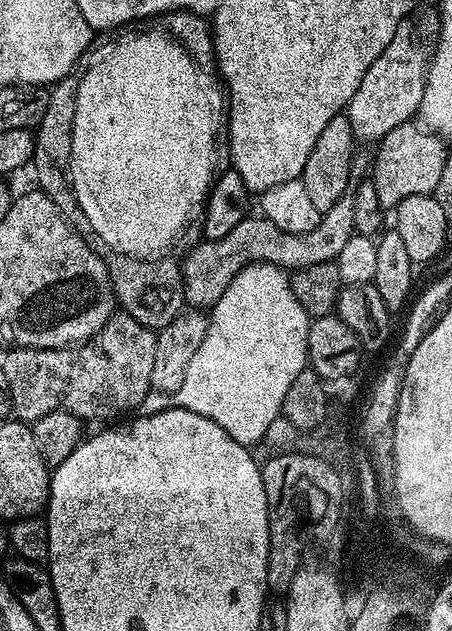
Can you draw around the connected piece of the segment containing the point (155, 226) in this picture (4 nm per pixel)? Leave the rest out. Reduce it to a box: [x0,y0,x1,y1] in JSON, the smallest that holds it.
[61,32,227,269]

